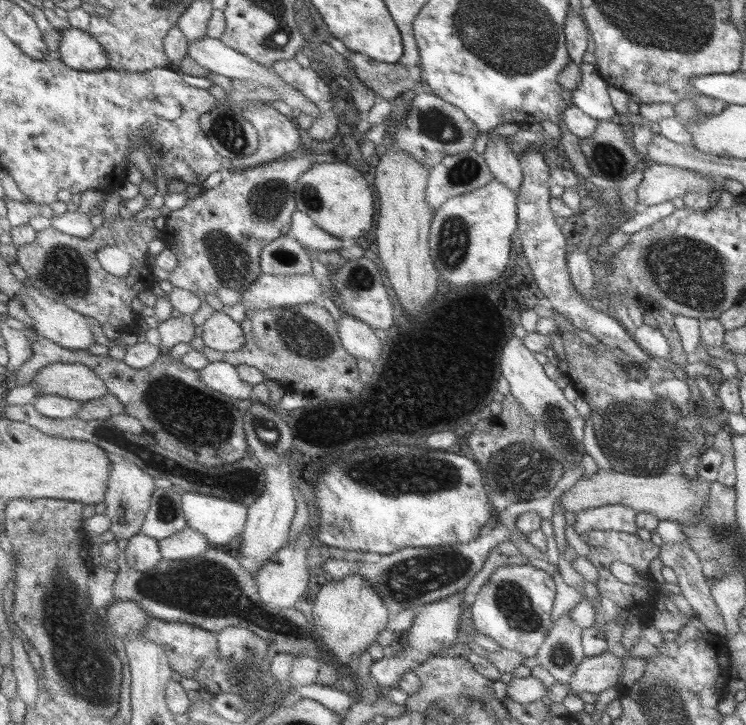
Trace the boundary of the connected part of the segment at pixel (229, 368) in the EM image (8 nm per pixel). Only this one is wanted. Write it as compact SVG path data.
M215 361L201 371L201 380L210 388L232 398L232 401L254 400L254 385L246 382L239 368L229 362Z

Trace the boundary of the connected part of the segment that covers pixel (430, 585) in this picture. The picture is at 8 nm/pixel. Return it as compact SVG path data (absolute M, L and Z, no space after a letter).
M502 522L495 524L494 528L484 525L480 529L479 535L472 542L461 542L456 546L448 547L438 546L418 550L403 549L402 551L393 551L390 554L382 555L382 558L378 562L374 562L374 564L350 562L350 560L330 560L326 564L326 572L330 572L336 578L336 581L359 574L382 598L382 602L388 604L388 610L393 616L402 612L402 610L408 610L409 607L416 612L424 605L436 602L438 599L458 593L466 588L466 585L474 578L474 575L482 569L492 549L496 549L496 546L508 541L510 536L513 536L512 532Z

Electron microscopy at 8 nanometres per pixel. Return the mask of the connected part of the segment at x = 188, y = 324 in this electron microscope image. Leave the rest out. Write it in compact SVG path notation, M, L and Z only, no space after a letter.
M183 314L180 317L171 317L162 322L159 327L162 348L174 348L178 344L190 343L199 334L200 330L194 324L193 316Z

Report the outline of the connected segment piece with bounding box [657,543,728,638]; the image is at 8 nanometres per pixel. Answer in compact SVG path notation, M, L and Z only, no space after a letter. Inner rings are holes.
M663 543L659 548L657 558L663 566L674 570L674 573L676 573L677 584L681 588L681 594L688 600L688 604L694 610L693 616L700 620L711 633L728 638L724 617L720 614L719 608L714 602L711 586L707 583L705 574L702 573L702 566L700 566L698 556L686 545Z

